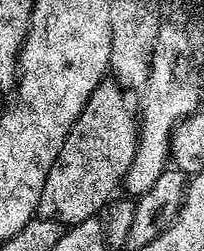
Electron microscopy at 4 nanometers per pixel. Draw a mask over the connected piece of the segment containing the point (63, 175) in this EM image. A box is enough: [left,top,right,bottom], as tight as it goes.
[38,79,140,227]

